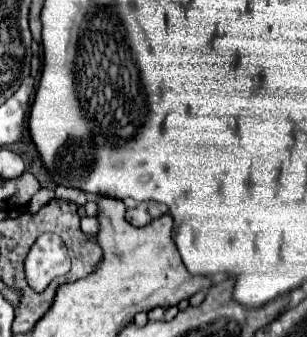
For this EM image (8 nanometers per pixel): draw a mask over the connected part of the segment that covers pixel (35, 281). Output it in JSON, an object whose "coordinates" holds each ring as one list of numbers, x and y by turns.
{"coordinates":[[55,233,41,235,25,261,25,277,35,291,43,291,55,277,67,275,71,259,65,243]]}

